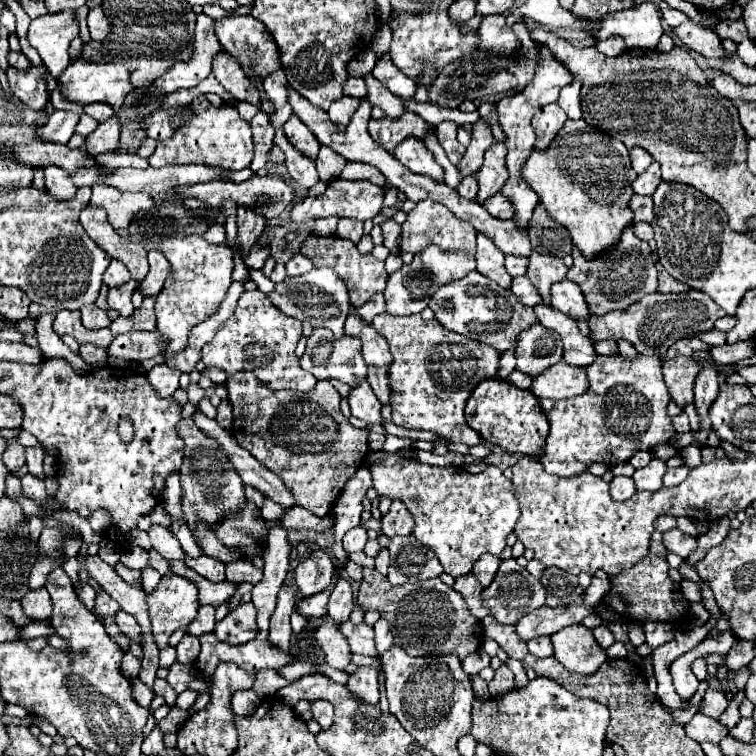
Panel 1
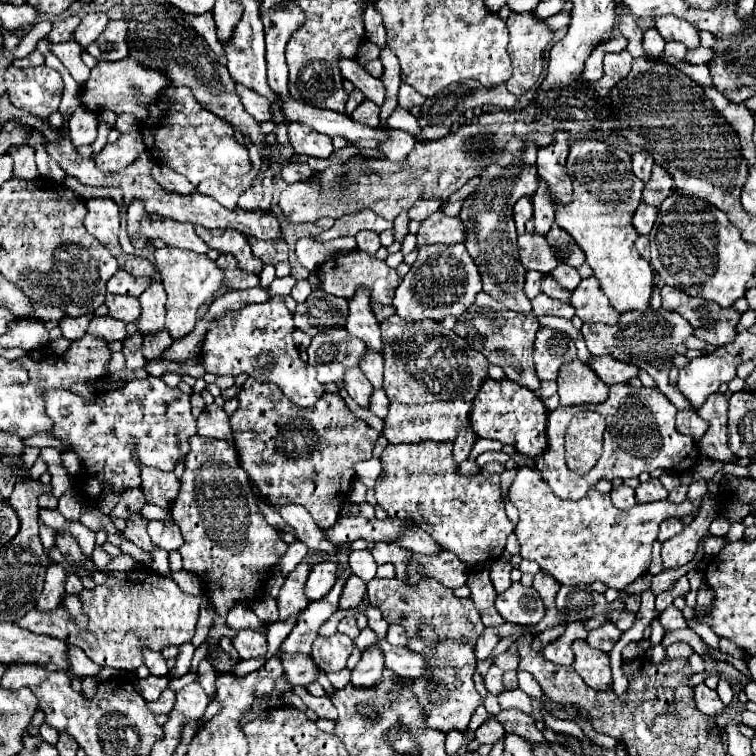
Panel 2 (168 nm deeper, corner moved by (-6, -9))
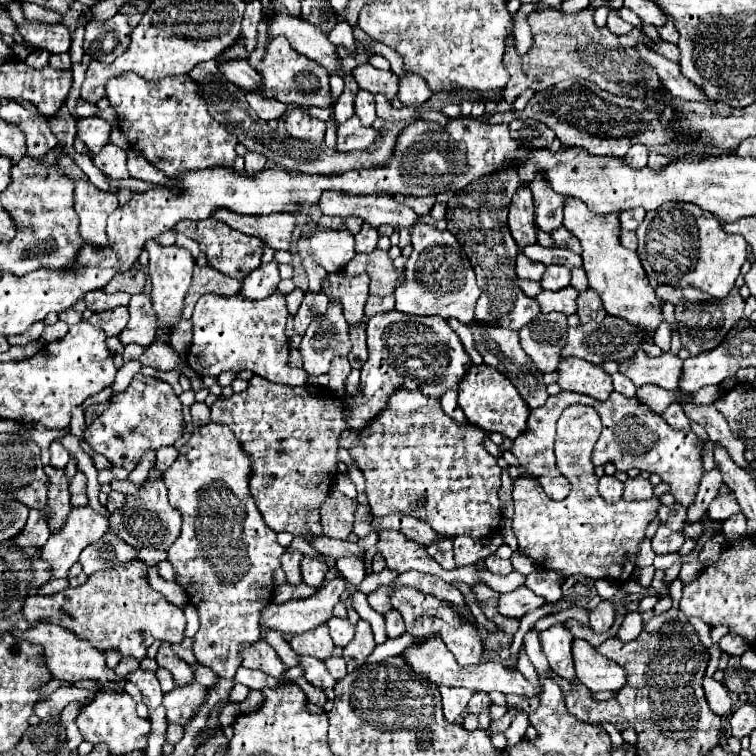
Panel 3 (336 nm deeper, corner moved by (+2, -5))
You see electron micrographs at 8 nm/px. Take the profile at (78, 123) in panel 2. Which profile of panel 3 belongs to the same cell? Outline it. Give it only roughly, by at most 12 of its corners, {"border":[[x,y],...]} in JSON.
{"border":[[79,118],[77,138],[91,154],[109,144],[111,124]]}

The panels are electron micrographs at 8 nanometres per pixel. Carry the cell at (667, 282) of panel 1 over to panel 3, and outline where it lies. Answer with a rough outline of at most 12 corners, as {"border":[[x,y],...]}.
{"border":[[657,286],[675,304],[689,354],[717,348],[743,316],[735,286],[717,302],[693,288]]}

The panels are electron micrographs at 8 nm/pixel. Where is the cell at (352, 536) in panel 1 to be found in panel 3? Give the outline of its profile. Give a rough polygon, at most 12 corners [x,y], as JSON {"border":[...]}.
{"border":[[355,556],[339,558],[337,564],[349,584],[365,578],[365,566]]}

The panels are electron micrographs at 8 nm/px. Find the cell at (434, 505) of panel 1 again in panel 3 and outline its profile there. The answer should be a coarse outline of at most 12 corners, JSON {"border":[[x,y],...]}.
{"border":[[397,390],[357,442],[371,512],[499,528],[487,432]]}

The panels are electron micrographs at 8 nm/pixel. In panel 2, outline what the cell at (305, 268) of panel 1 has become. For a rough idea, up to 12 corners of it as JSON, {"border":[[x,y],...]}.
{"border":[[299,280],[291,290],[295,302],[303,302],[313,292],[309,280]]}

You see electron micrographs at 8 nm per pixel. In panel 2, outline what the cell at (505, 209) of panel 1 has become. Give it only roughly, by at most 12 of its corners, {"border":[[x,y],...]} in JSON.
{"border":[[523,196],[513,206],[517,232],[533,230],[531,196]]}

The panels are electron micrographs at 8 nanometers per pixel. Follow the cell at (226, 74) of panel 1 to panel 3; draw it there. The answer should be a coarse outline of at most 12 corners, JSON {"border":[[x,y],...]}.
{"border":[[247,94],[261,120],[279,120],[287,110],[277,100]]}

